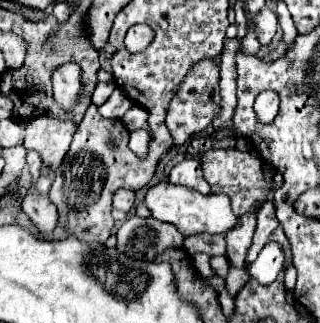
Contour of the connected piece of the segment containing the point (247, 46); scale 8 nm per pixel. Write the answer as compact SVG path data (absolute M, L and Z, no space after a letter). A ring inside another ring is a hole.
M248 24L248 34L246 34L246 38L242 40L242 48L240 48L240 50L242 50L244 54L256 54L258 48L260 48L260 42L256 40L256 30L254 30L252 24Z

